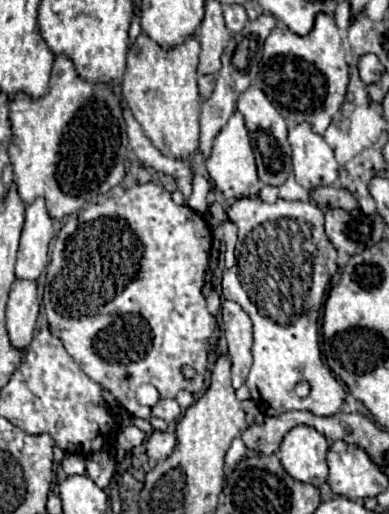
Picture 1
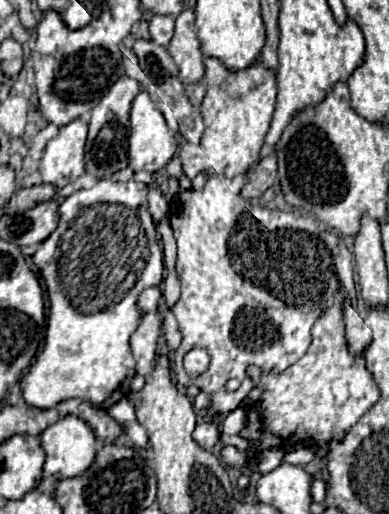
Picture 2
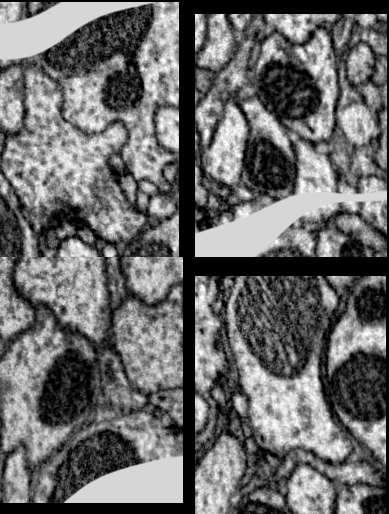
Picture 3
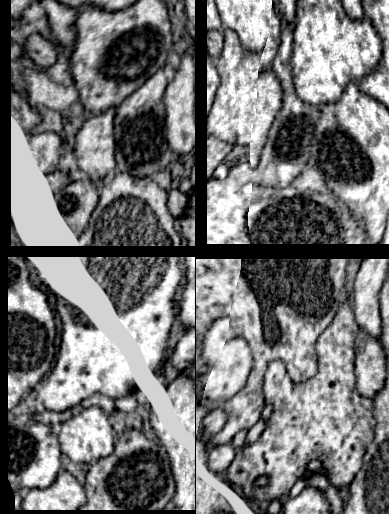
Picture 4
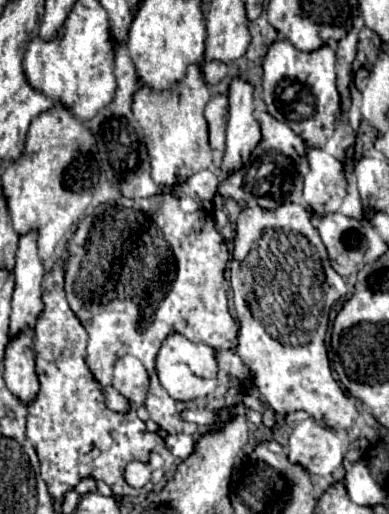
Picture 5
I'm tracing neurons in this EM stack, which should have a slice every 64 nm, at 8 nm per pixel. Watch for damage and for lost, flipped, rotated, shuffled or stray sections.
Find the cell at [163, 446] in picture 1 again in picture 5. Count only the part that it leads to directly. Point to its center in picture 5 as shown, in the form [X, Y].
[180, 446]

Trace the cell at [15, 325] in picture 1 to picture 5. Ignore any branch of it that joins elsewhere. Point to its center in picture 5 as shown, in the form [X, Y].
[20, 361]

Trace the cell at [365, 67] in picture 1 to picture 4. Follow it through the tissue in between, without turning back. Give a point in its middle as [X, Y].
[39, 50]

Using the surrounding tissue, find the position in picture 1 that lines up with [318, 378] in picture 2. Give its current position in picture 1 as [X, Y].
[62, 389]

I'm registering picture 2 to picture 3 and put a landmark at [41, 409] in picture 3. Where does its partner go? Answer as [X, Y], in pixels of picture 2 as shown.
[345, 189]

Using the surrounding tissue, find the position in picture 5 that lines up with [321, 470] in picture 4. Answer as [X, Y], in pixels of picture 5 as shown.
[78, 470]

